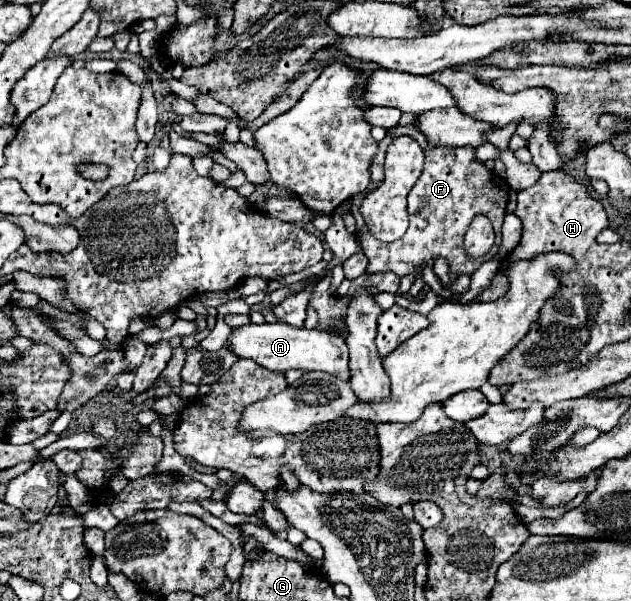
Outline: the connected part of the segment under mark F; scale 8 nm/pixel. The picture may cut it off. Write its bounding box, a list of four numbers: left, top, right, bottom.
[351,125,509,277]

